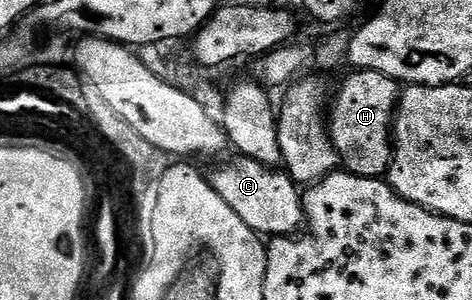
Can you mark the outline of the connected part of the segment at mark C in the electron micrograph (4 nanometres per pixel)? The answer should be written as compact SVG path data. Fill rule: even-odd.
M234 156L231 162L208 174L208 181L224 204L228 204L228 208L232 208L232 212L236 212L236 216L260 236L270 234L274 238L284 238L297 235L303 229L302 194L289 174L281 169L265 166L251 158Z

